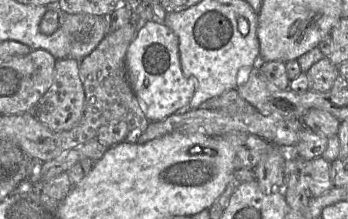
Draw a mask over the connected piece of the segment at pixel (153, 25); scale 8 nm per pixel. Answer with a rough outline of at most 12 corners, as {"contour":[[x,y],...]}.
{"contour":[[146,22],[126,73],[150,122],[189,106],[178,36]]}

